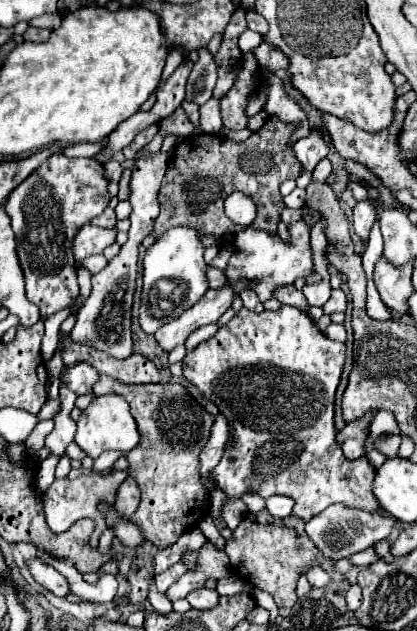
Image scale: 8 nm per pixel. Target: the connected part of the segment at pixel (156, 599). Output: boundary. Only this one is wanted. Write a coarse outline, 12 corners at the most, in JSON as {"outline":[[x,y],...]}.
{"outline":[[150,583],[148,601],[154,611],[172,611],[170,599]]}

